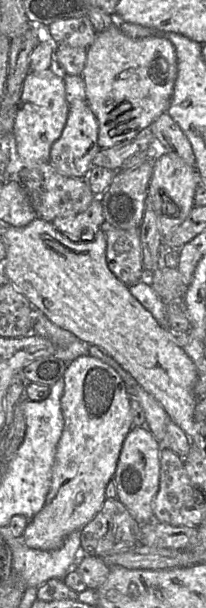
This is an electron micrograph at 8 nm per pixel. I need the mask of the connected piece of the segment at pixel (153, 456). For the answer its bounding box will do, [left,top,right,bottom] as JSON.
[114,426,161,525]

